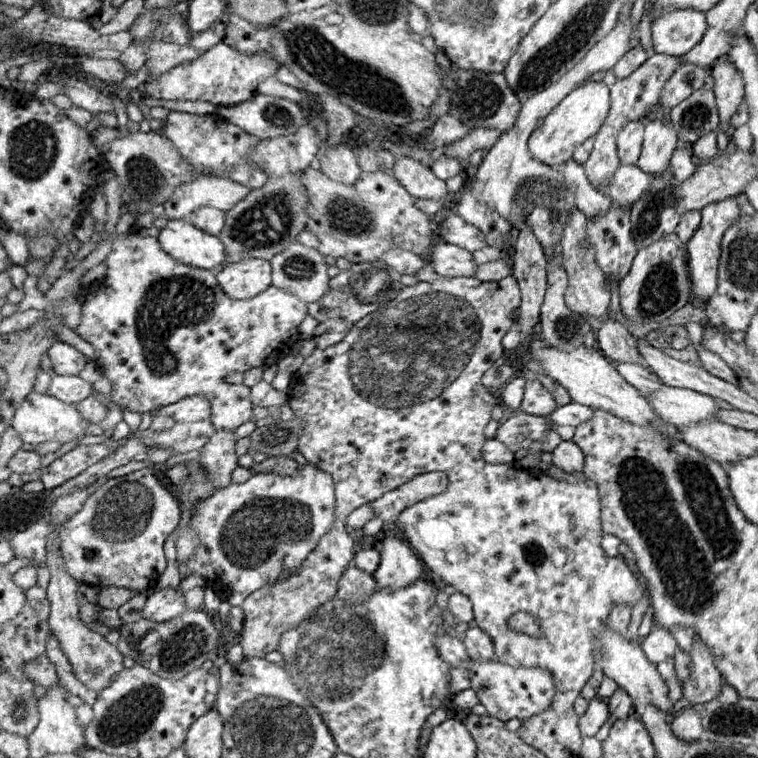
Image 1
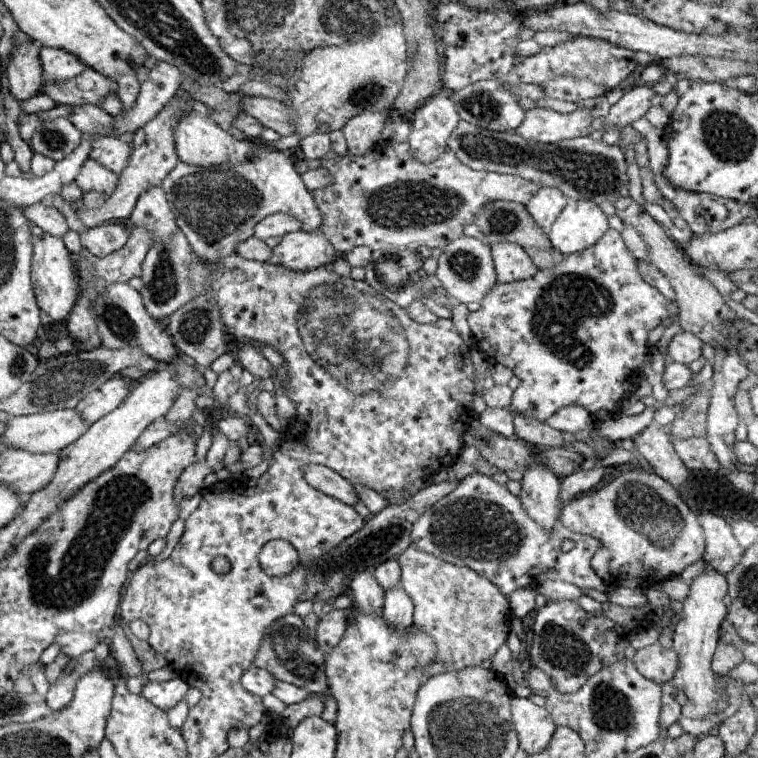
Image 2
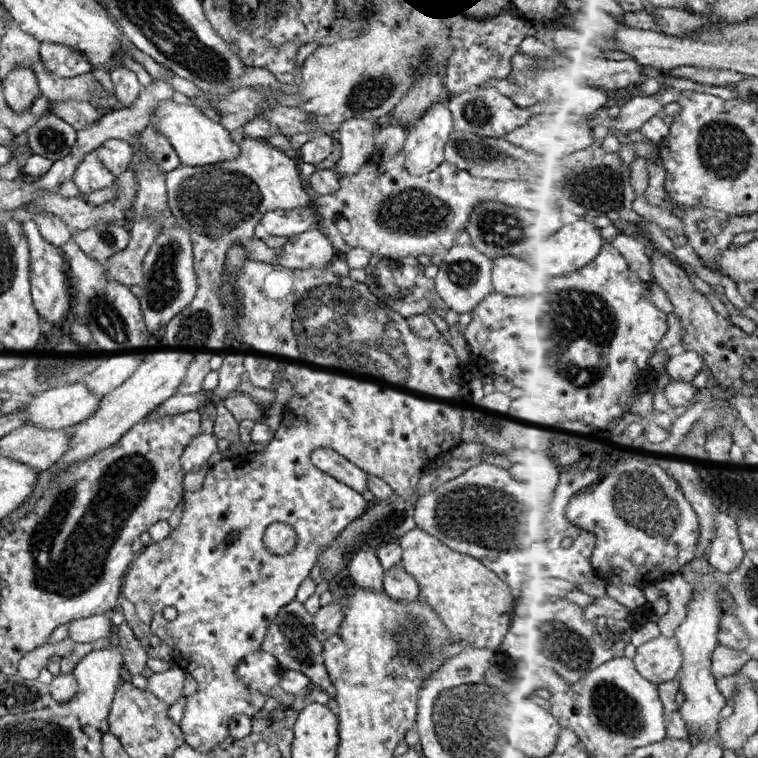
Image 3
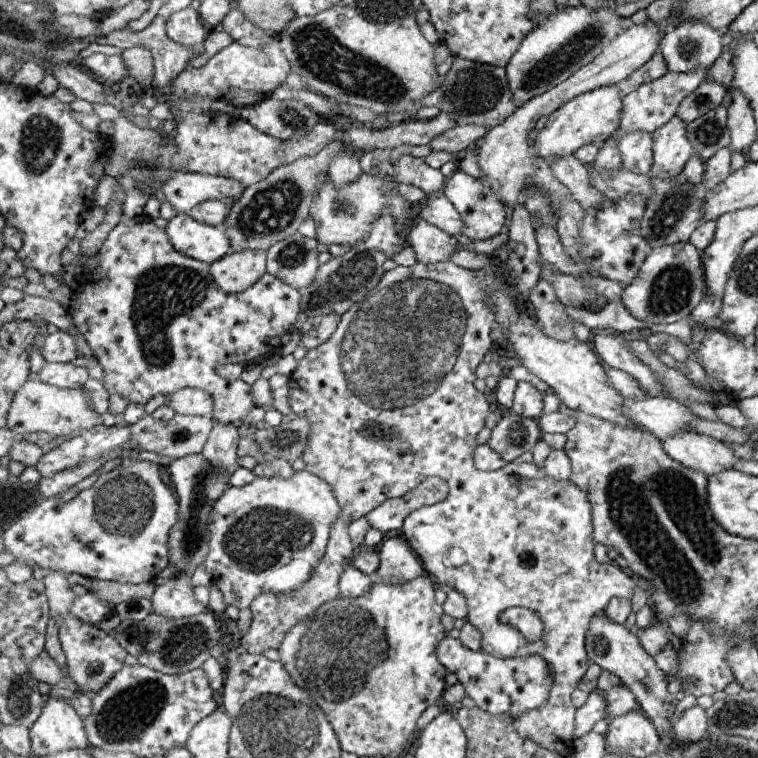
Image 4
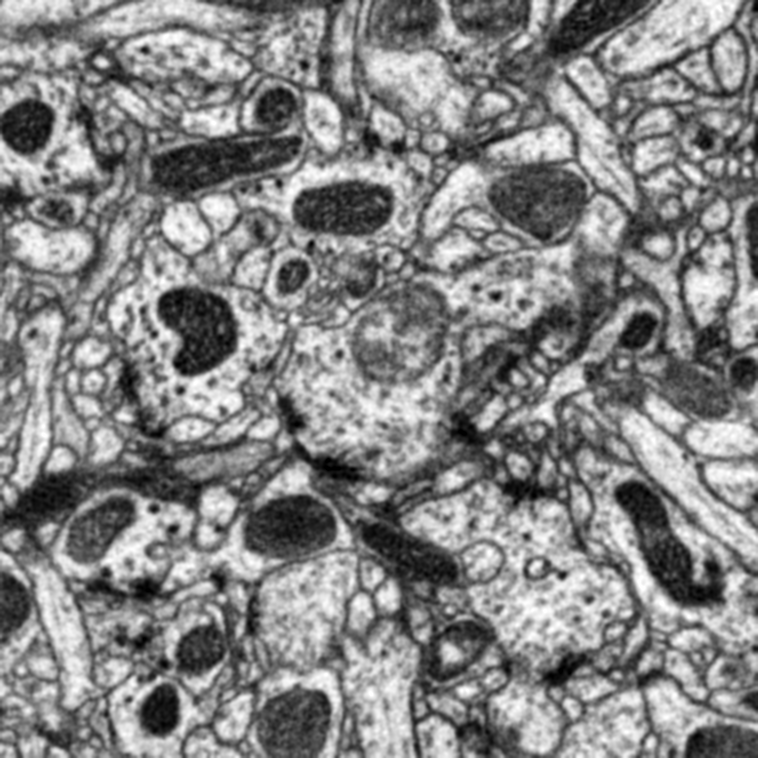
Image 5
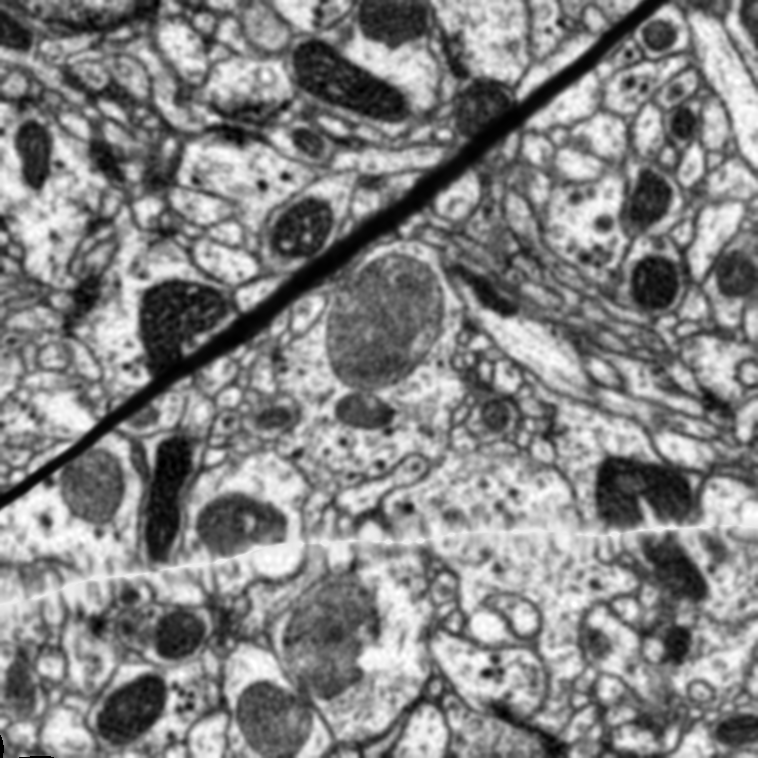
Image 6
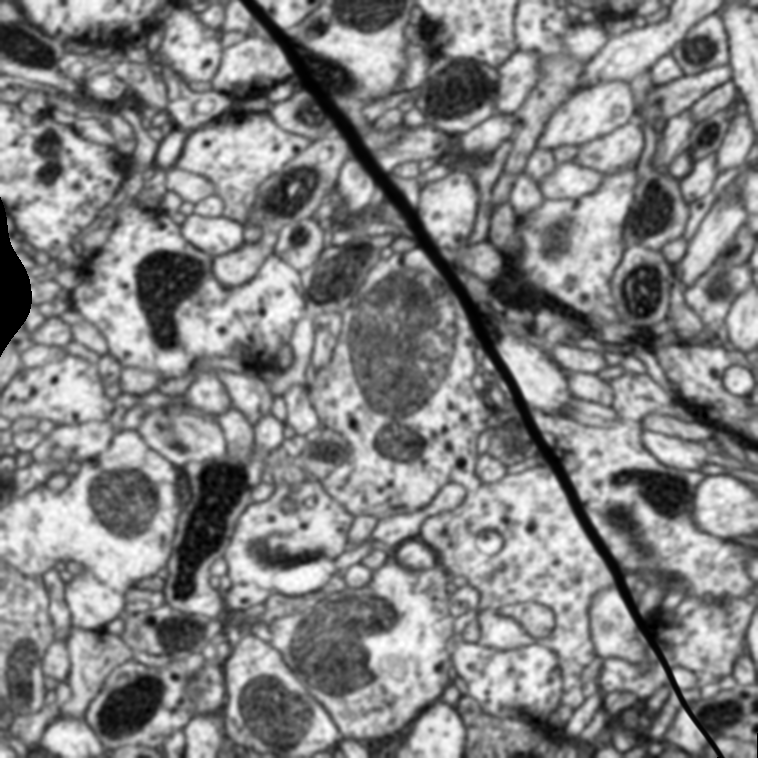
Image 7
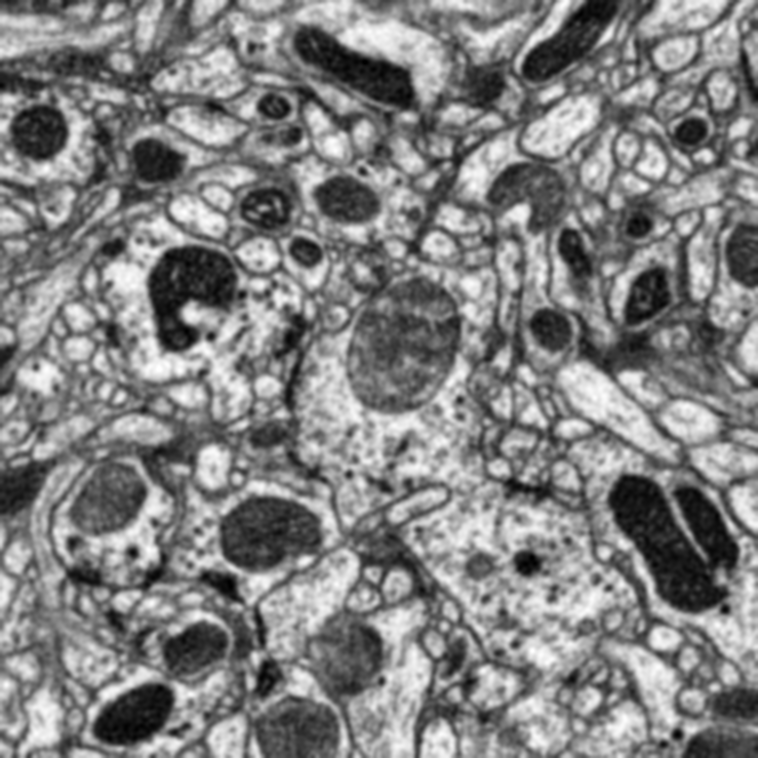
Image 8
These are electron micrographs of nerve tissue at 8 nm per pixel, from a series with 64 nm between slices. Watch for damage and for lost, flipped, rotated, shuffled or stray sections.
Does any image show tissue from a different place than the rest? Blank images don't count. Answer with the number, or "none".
none

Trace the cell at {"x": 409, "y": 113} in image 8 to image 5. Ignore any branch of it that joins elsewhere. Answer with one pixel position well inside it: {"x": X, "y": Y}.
{"x": 384, "y": 124}

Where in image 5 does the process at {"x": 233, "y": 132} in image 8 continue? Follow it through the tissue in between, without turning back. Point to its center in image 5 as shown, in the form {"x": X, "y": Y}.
{"x": 220, "y": 122}

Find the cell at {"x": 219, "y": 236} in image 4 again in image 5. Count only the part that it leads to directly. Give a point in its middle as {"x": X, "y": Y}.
{"x": 183, "y": 224}

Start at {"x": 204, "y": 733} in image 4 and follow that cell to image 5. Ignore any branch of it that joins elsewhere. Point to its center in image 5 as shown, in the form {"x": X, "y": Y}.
{"x": 235, "y": 717}

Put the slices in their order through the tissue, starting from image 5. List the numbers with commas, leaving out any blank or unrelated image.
5, 2, 3, 8, 1, 4, 6, 7

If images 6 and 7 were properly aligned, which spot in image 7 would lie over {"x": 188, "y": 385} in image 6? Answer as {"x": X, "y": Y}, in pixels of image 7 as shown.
{"x": 226, "y": 414}

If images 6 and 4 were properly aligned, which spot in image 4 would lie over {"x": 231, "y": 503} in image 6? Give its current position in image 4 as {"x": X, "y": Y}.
{"x": 260, "y": 520}

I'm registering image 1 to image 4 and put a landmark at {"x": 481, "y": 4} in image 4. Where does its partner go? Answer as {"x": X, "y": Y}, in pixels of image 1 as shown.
{"x": 479, "y": 9}

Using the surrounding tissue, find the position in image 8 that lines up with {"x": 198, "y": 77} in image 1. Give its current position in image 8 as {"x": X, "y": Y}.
{"x": 200, "y": 72}

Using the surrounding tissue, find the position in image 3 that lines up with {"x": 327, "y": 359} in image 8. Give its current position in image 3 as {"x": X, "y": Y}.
{"x": 435, "y": 372}

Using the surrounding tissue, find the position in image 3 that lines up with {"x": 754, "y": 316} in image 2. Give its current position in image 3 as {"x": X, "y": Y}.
{"x": 751, "y": 333}

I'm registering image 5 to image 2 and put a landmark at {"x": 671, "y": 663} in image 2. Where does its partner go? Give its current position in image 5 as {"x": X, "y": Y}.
{"x": 96, "y": 672}

